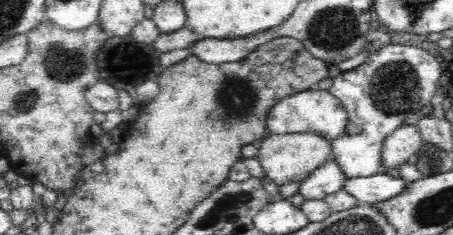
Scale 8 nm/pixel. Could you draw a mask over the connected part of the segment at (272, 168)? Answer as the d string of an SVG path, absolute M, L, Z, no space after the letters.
M318 131L287 133L286 135L270 134L258 144L258 158L264 165L264 173L273 182L282 186L288 182L304 181L333 155L332 138Z

